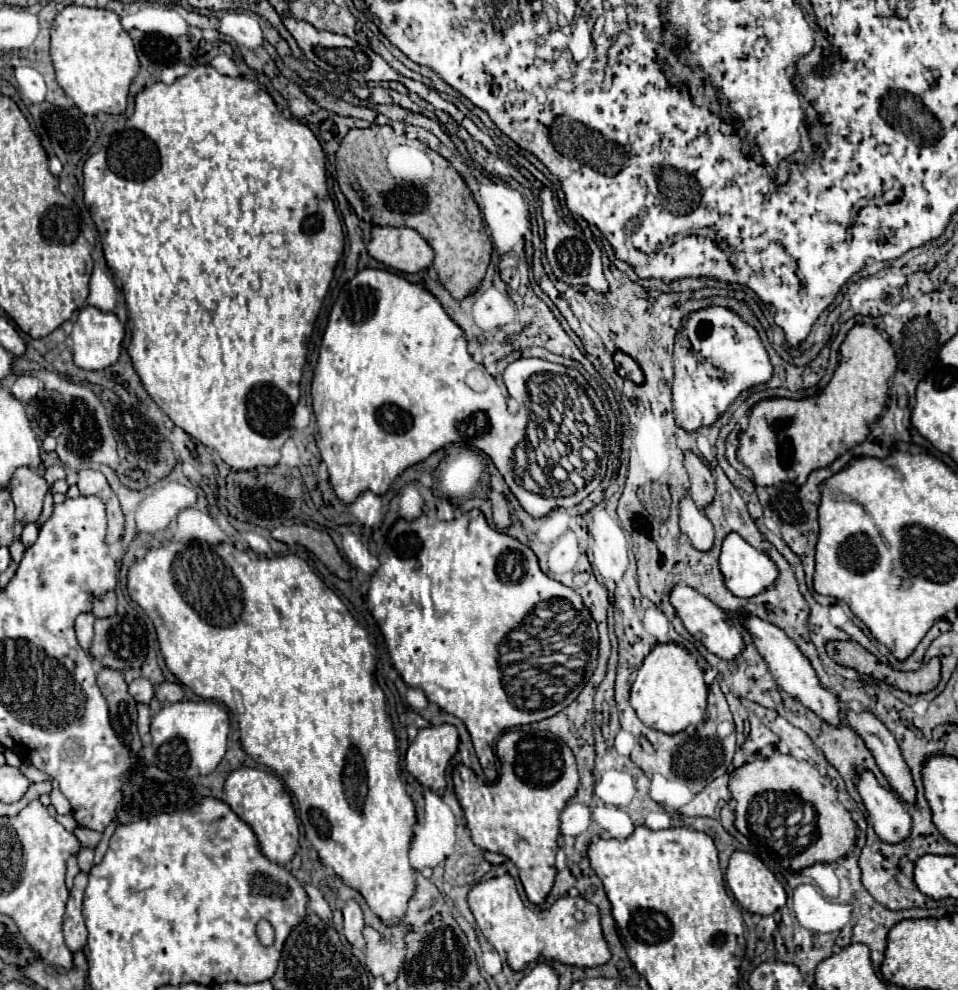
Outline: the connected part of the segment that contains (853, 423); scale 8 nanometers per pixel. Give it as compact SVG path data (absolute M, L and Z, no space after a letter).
M854 325L842 347L840 365L830 383L814 397L806 399L762 399L750 409L750 425L740 433L738 461L752 473L756 485L776 485L782 481L802 485L810 471L828 467L850 447L862 443L886 403L888 379L896 373L892 345L872 325Z

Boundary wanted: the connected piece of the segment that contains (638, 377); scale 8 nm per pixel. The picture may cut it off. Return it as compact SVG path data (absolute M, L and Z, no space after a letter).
M616 351L614 353L614 363L616 363L616 373L624 379L630 379L634 383L642 383L644 381L644 375L642 375L642 369L638 367L638 363L628 357L626 353L622 351Z

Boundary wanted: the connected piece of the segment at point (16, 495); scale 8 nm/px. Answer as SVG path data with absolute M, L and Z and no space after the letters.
M18 467L18 471L14 471L10 491L16 505L16 519L20 519L22 523L38 521L42 513L42 501L48 493L48 483L40 475L40 471L34 471L30 467Z

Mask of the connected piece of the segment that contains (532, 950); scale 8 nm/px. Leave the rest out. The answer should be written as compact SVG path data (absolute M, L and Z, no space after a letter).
M500 875L476 883L468 893L468 905L482 935L496 951L506 953L506 963L514 971L522 971L528 963L536 961L538 955L576 967L596 967L610 959L610 951L600 929L598 907L580 895L564 895L552 907L535 911L520 901L512 877Z

